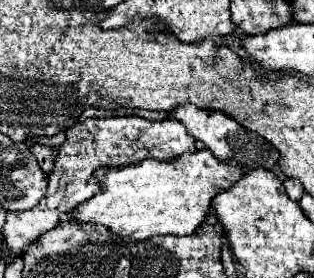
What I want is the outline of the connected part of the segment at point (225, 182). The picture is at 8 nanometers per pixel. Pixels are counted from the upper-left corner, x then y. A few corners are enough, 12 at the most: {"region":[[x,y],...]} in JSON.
{"region":[[211,151],[95,171],[65,217],[143,241],[191,235],[241,179]]}

